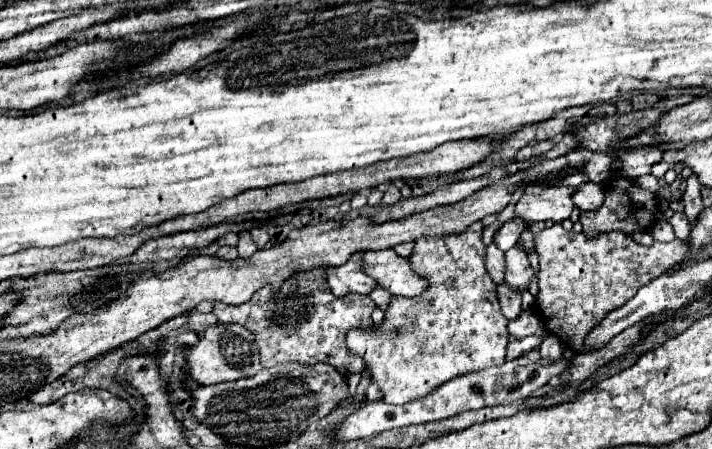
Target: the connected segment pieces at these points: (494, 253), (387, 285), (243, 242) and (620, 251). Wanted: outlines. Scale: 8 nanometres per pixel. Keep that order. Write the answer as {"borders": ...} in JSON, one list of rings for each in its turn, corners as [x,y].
{"borders":[[[[495,244],[487,246],[487,272],[491,274],[495,284],[503,284],[503,278],[505,278],[505,256]]],[[[393,248],[365,252],[365,272],[377,280],[379,286],[389,290],[393,296],[419,296],[429,288],[429,282],[411,270],[407,258],[397,256]]],[[[241,232],[241,234],[239,234],[237,250],[239,250],[239,256],[241,256],[241,258],[251,258],[259,248],[257,248],[257,244],[251,240],[251,234],[249,234],[249,232]]],[[[555,224],[555,226],[545,228],[543,232],[539,232],[535,236],[533,248],[537,256],[539,256],[539,296],[537,296],[537,306],[539,306],[541,312],[537,312],[537,314],[545,322],[547,330],[565,344],[565,348],[571,348],[575,352],[585,352],[587,334],[597,324],[601,324],[601,320],[611,310],[615,310],[615,308],[623,306],[627,300],[631,300],[641,286],[649,284],[651,280],[659,278],[663,272],[667,272],[669,268],[679,264],[689,254],[691,244],[681,242],[681,240],[675,238],[669,244],[655,242],[653,246],[643,246],[643,244],[637,244],[631,236],[627,236],[623,232],[603,232],[601,236],[589,238],[585,234],[567,232],[567,230],[563,230],[561,224]]]]}

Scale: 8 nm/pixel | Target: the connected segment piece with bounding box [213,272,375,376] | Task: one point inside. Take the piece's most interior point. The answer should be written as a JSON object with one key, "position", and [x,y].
{"position":[306,324]}

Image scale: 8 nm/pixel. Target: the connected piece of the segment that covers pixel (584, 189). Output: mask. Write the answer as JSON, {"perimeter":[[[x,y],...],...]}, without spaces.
{"perimeter":[[[587,182],[587,184],[579,186],[579,190],[573,196],[573,202],[581,212],[601,208],[603,200],[605,200],[605,186],[603,184],[593,184],[593,182]]]}

